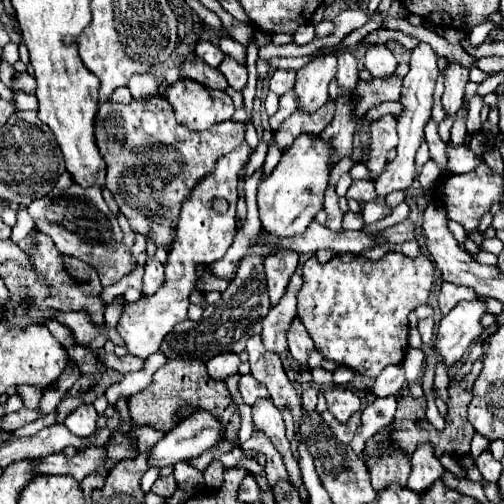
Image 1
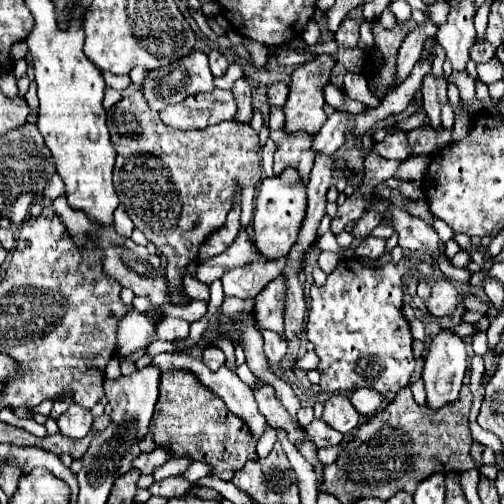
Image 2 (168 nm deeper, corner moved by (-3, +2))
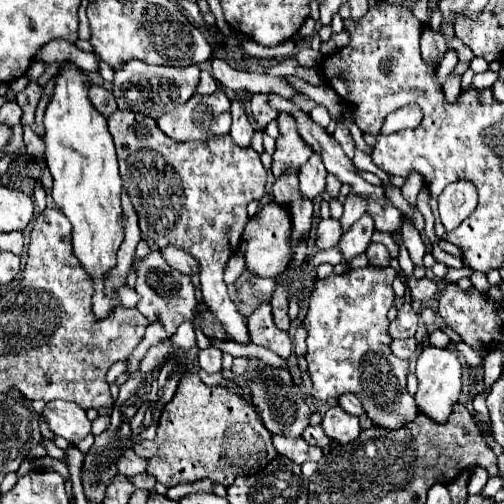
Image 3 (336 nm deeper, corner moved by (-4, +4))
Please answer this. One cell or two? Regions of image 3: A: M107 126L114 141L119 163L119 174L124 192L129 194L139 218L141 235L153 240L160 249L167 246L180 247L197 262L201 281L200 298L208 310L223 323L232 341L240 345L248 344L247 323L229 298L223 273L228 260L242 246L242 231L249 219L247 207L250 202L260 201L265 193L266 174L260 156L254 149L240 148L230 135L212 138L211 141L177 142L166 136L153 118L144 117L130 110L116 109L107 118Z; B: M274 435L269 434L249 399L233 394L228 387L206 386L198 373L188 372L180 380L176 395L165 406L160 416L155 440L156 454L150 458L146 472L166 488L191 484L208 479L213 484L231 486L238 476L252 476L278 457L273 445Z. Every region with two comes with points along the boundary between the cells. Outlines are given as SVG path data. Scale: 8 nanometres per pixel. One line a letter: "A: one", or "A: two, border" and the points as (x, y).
A: one
B: one

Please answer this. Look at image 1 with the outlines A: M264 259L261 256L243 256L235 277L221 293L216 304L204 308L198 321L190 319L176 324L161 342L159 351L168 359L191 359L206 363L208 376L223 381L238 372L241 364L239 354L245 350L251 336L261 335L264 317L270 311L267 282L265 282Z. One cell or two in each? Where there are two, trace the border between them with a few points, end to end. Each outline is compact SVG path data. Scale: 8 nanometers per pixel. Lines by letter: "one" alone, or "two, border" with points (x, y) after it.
A: two, border (238, 354), (224, 352), (210, 357), (205, 362)

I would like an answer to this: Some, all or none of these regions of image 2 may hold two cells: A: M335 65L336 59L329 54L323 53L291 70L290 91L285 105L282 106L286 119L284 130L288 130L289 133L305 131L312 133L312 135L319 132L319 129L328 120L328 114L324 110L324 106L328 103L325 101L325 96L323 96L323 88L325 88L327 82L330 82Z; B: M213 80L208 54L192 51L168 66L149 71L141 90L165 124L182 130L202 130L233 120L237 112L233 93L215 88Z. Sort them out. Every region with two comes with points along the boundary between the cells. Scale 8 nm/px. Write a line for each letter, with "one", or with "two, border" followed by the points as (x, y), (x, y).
A: one
B: two, border (215, 89), (187, 95), (176, 103), (168, 104), (160, 113)

